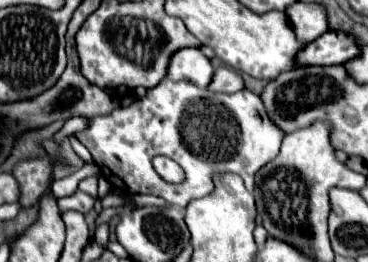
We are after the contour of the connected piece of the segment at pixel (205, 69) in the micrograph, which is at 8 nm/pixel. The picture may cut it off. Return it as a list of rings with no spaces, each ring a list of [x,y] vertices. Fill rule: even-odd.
[[[196,48],[178,50],[172,56],[170,68],[168,68],[168,78],[188,80],[200,88],[206,88],[210,84],[212,74],[214,74],[212,62],[202,54],[202,50],[196,50]]]

